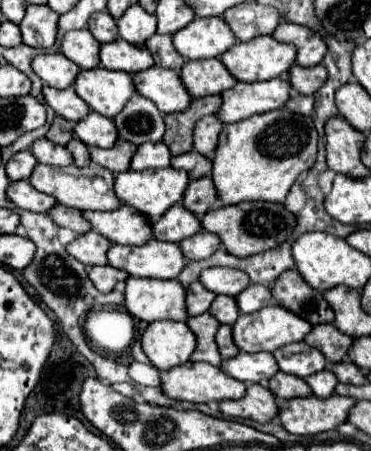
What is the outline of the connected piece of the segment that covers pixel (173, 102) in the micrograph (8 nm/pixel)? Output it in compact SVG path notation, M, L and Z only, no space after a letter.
M154 65L146 71L134 73L132 79L136 93L150 99L162 113L184 111L192 101L192 97L180 83L178 73L172 69Z

